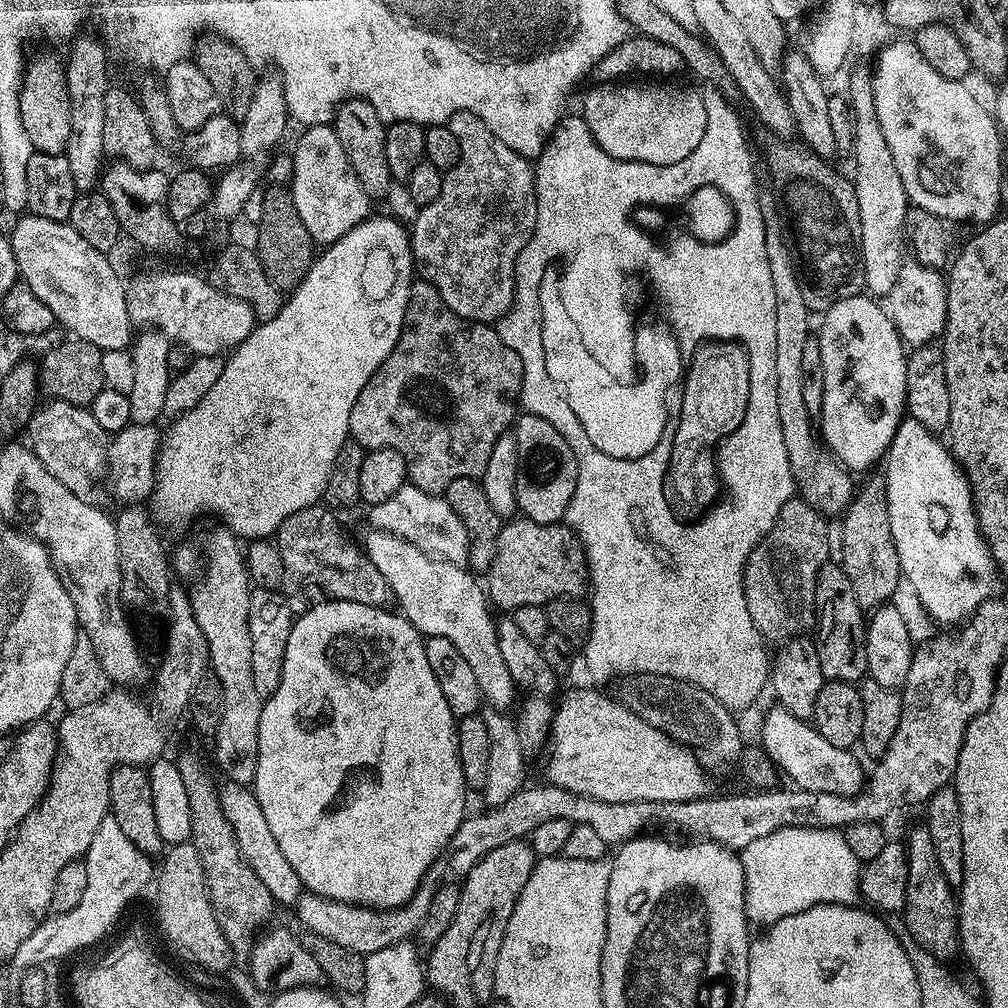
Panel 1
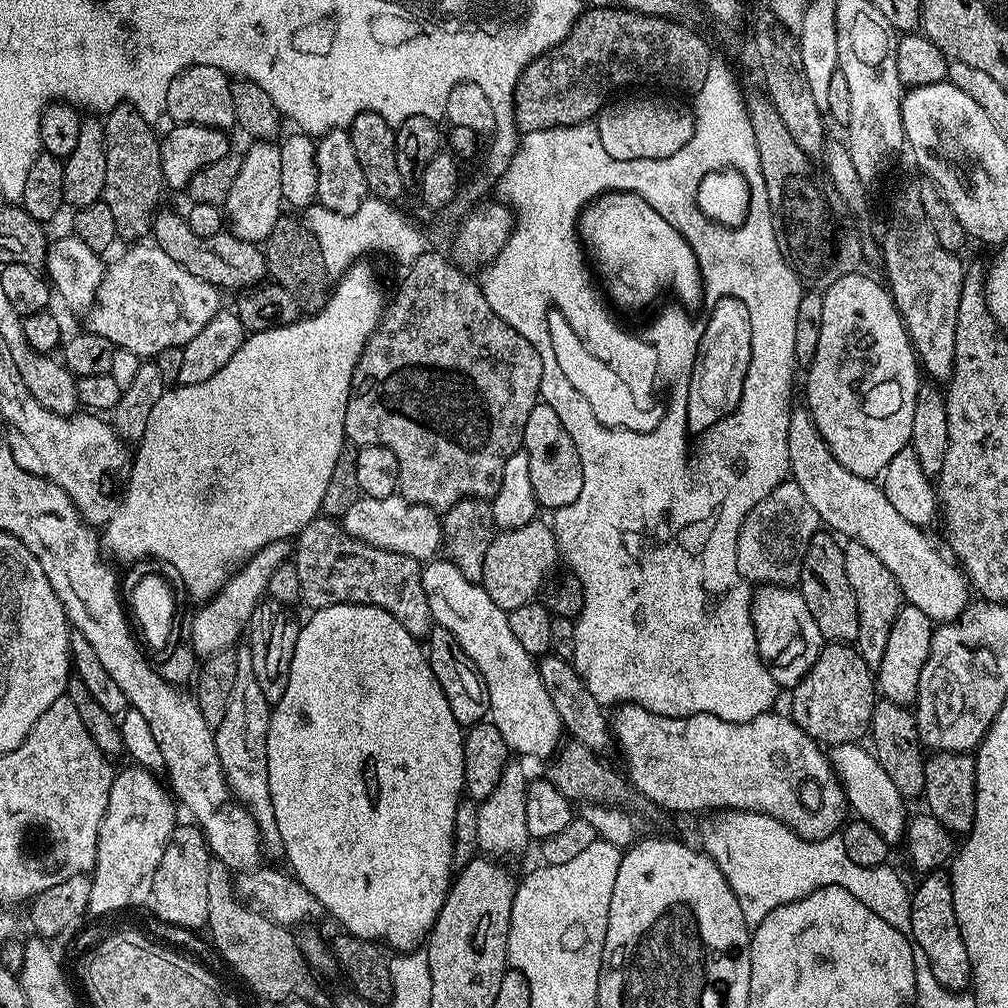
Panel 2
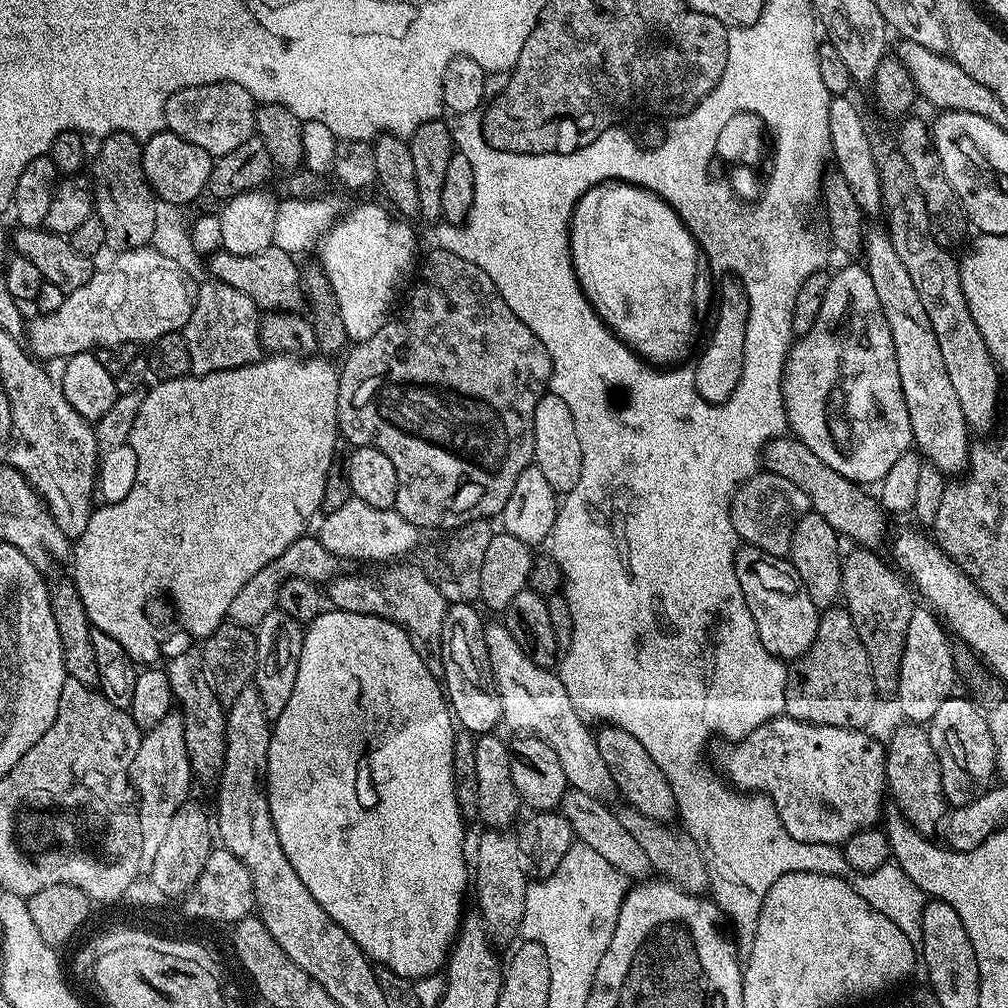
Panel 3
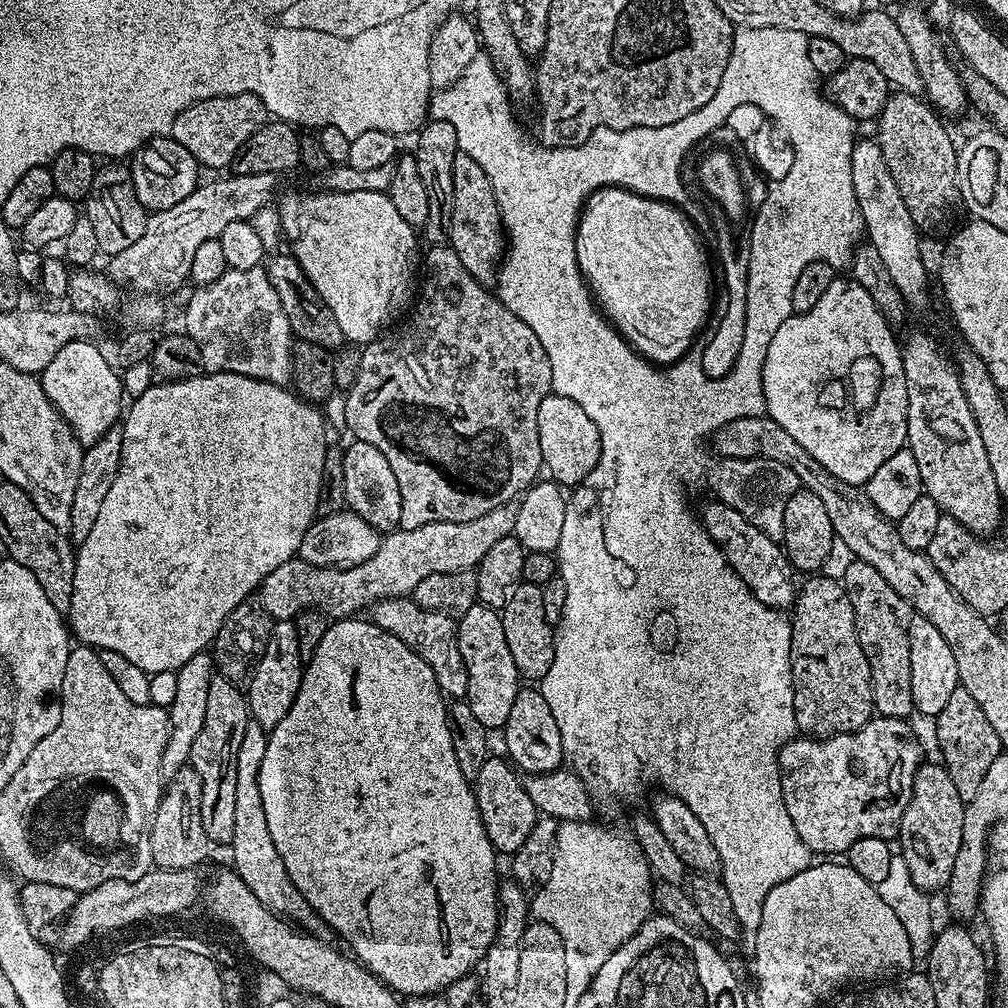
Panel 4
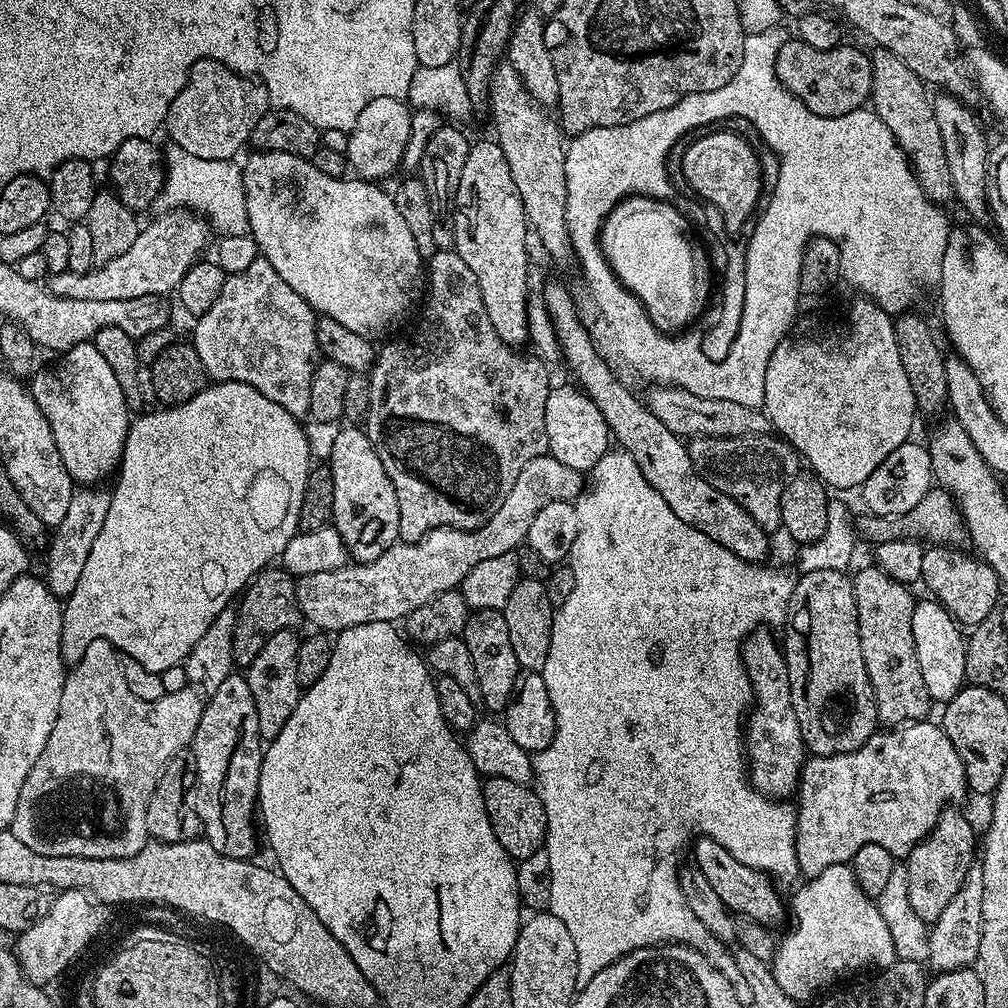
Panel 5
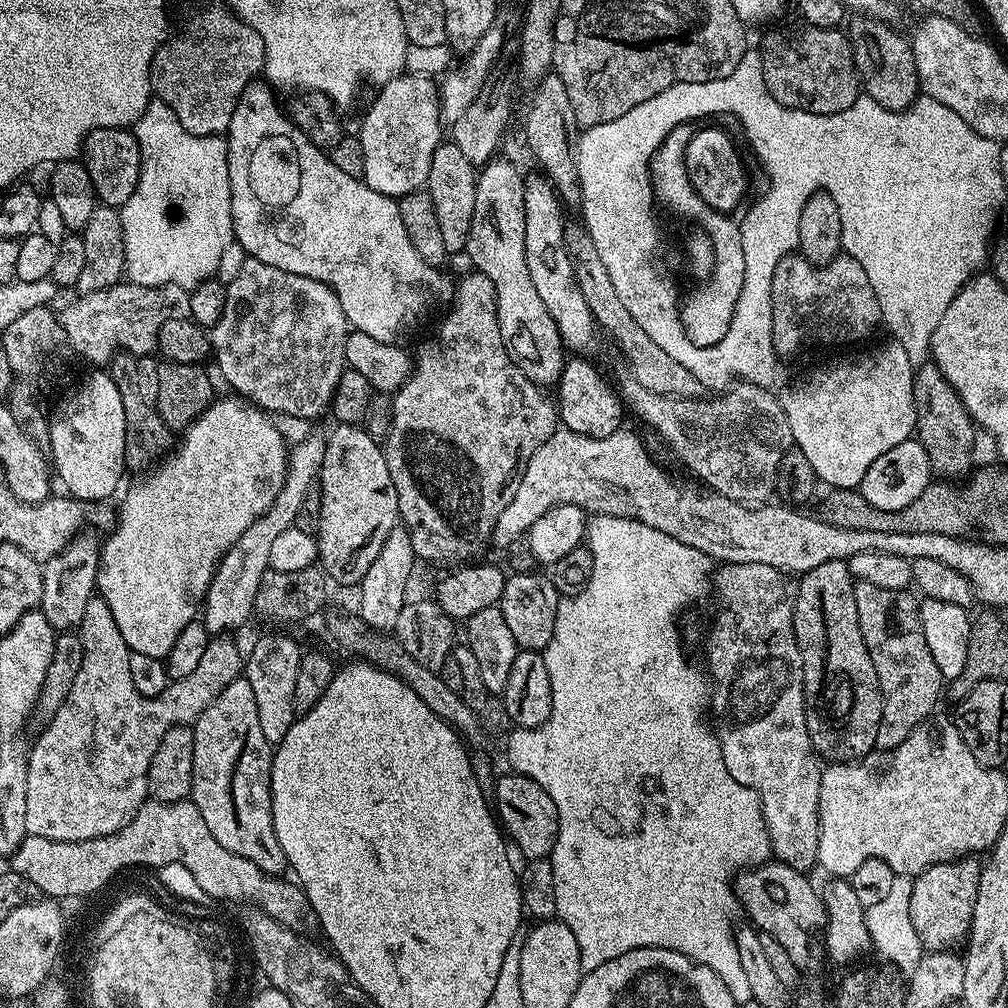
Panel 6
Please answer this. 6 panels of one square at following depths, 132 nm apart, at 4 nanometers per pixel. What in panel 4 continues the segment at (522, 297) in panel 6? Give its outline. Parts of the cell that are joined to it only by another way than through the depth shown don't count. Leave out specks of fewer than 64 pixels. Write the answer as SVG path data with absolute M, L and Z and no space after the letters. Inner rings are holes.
M457 151L454 158L454 194L450 210L450 238L448 244L458 254L462 266L485 286L497 283L498 269L506 252L506 233L504 220L498 210L496 195L486 176L486 170L470 158L470 154Z

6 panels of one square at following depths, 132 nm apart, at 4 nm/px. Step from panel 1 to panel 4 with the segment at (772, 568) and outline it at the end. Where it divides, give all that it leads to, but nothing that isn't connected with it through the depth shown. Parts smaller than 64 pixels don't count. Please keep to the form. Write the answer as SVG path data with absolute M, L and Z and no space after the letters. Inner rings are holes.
M720 458L707 469L706 481L712 487L711 495L721 504L730 506L742 514L758 530L766 534L766 538L783 541L786 530L786 502L795 492L800 491L800 479L782 462L774 462L762 458Z

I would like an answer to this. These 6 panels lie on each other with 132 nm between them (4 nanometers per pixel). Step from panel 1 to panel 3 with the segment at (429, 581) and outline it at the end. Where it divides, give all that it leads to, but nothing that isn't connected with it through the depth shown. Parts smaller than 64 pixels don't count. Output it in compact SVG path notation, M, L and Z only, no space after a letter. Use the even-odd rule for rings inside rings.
M489 623L484 630L484 645L488 647L488 667L492 669L492 681L496 683L496 692L500 695L502 702L503 723L509 724L516 734L536 736L542 742L546 742L546 746L550 746L550 750L558 754L562 774L566 774L568 783L573 789L590 794L598 800L611 801L611 796L617 795L614 778L610 778L610 770L606 767L606 761L603 760L602 754L598 754L593 729L587 728L589 725L585 717L581 716L574 702L570 702L570 694L566 694L566 686L562 686L559 675L555 671L530 662L530 658L522 654L518 642L514 642L507 623Z

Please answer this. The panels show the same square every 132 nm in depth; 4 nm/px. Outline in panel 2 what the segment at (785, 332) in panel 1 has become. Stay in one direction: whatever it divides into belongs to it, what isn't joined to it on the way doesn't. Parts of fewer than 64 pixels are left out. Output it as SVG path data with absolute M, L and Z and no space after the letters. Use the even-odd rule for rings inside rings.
M800 406L794 410L791 409L787 415L790 418L790 438L788 439L790 442L790 479L800 487L802 494L806 494L810 506L818 510L821 525L841 537L848 536L844 538L849 541L866 546L866 550L870 550L870 554L875 554L882 562L882 566L886 566L886 570L894 574L905 601L918 606L918 610L922 610L922 614L926 614L933 622L957 620L970 603L970 597L968 597L970 585L963 571L951 559L944 560L945 553L943 551L940 553L924 537L923 532L925 531L921 527L906 522L906 518L902 518L902 514L898 514L898 510L890 506L890 498L886 498L883 487L875 479L850 474L850 470L846 470L842 462L838 462L838 458L830 454L826 442L818 434L814 418L807 407Z

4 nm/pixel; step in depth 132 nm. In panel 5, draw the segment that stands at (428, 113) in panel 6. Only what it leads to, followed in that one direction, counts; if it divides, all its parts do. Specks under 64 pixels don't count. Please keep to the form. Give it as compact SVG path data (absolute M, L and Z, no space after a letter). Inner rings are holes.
M374 98L362 114L358 114L358 122L354 122L352 131L347 133L348 148L346 155L351 171L359 179L369 182L384 182L393 171L399 169L402 152L406 150L406 142L410 138L413 109L401 98Z

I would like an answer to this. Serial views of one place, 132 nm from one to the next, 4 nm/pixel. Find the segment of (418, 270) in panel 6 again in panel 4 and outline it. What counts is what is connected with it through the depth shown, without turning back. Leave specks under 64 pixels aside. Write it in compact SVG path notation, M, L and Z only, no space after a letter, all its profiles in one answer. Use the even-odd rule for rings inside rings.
M319 190L320 192L292 192L289 196L281 195L279 197L280 205L278 211L280 213L280 222L283 239L288 242L291 255L302 266L302 270L306 274L306 278L314 286L314 290L318 290L318 294L322 298L322 302L326 302L326 306L330 310L334 310L334 318L338 318L338 326L342 326L342 334L345 341L351 342L356 346L371 344L377 336L385 331L384 323L392 320L404 307L411 305L414 300L414 289L418 284L418 252L416 256L416 236L418 240L417 229L411 228L407 222L398 214L398 210L394 207L394 202L390 202L387 192L371 192L370 190L354 190L353 192L330 192L327 190Z

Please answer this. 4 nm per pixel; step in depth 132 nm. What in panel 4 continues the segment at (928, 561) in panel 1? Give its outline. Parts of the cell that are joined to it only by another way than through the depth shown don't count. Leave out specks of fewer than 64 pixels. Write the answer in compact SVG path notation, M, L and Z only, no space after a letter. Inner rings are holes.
M837 278L834 282L830 282L826 294L822 294L822 299L814 305L814 310L790 315L786 318L786 322L782 322L782 326L778 326L778 330L774 330L774 338L770 338L770 346L766 346L766 362L762 366L762 390L764 391L766 415L771 420L778 422L778 426L782 426L782 430L786 430L786 434L790 434L790 438L794 438L794 442L798 442L798 446L802 446L802 450L806 450L806 454L810 454L810 458L814 458L814 462L826 466L826 470L830 470L830 474L834 474L834 478L842 478L842 482L857 486L864 486L868 480L866 491L870 502L874 502L876 509L887 520L895 522L902 518L902 514L910 511L913 502L918 502L924 487L922 486L922 474L918 474L918 462L912 451L905 446L908 439L906 430L908 399L906 398L904 353L901 341L899 339L896 341L896 336L892 332L895 332L893 325L889 324L886 317L878 310L878 306L874 306L874 298L870 298L866 286L862 286L851 278L845 278L845 280Z

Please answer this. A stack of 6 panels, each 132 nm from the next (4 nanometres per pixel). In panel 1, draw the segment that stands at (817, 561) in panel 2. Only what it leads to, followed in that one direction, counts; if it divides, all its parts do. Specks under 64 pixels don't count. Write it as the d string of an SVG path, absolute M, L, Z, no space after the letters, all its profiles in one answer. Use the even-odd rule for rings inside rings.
M829 562L816 579L816 622L814 643L818 654L818 666L822 666L825 681L837 680L843 684L856 684L865 679L866 666L866 612L854 598L854 586L846 578L839 563Z

